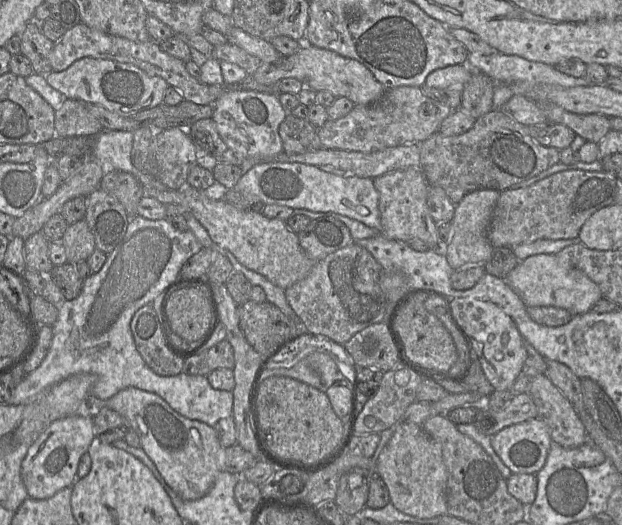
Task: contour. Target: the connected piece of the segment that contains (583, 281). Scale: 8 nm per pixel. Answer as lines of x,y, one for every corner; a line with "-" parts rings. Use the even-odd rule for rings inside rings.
538,254
519,261
504,280
527,307
557,307
567,310
573,316
590,312
603,298
595,282
581,270
563,266
555,254

